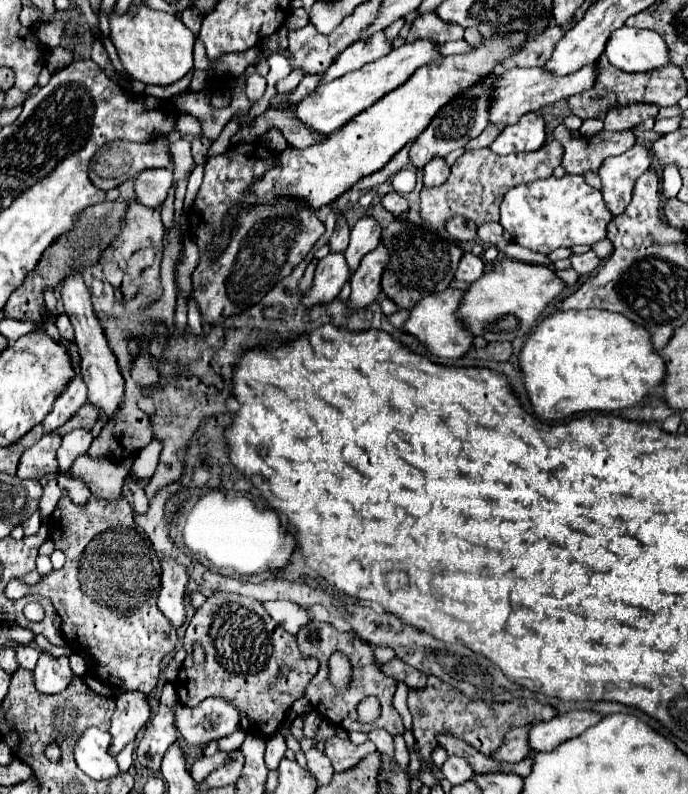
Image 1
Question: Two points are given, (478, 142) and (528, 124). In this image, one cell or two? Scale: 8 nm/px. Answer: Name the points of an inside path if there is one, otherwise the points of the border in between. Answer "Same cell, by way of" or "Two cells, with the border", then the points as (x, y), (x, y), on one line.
Two cells, with the border (489, 148), (489, 145), (493, 143), (495, 137), (497, 137), (497, 135), (499, 135), (499, 133), (501, 133), (502, 130)

